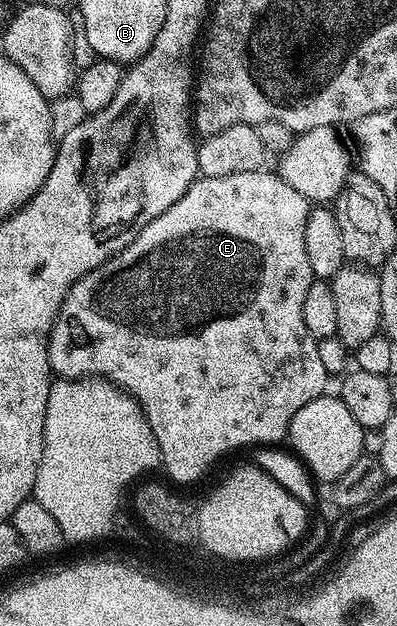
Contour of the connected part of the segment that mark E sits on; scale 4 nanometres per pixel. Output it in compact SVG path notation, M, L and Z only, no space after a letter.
M261 169L254 173L230 173L230 177L197 177L190 185L190 189L186 189L186 193L182 197L178 197L178 201L174 201L174 205L170 205L170 209L166 209L166 213L162 213L162 217L154 217L154 221L150 221L150 225L146 225L146 229L142 229L142 233L138 233L138 237L134 237L134 241L130 241L130 245L126 245L126 249L119 251L113 259L108 259L98 269L83 275L72 286L70 293L64 299L64 304L60 306L56 324L52 326L52 336L48 339L48 360L52 366L53 376L62 379L81 377L110 379L116 386L124 388L139 403L140 408L144 411L144 416L148 418L150 429L158 441L160 462L166 465L169 480L176 485L192 483L195 479L202 478L211 469L212 463L218 462L227 451L236 451L239 447L250 446L251 443L276 445L279 444L279 439L287 440L288 426L290 421L294 421L294 413L298 413L298 409L302 409L302 405L310 405L310 401L314 401L319 395L325 394L329 390L330 377L322 366L322 361L318 358L318 340L310 333L310 329L306 329L306 321L302 321L302 305L306 302L306 293L314 282L310 260L306 257L306 217L310 210L310 200L302 197L302 193L290 189L290 185L286 185L286 181L275 170L268 170Z

